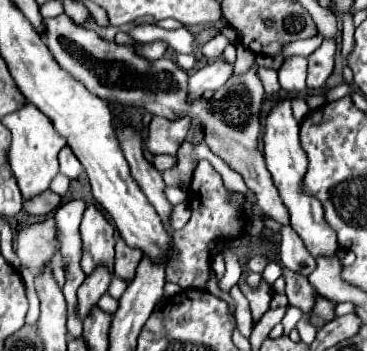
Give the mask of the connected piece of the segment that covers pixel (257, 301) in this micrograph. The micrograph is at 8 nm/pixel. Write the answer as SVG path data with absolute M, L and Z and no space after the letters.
M261 281L261 287L259 287L257 291L251 289L249 285L241 285L241 291L243 291L243 295L247 297L247 301L249 301L249 305L251 305L253 319L255 319L255 323L257 323L257 321L261 319L263 311L269 309L269 301L271 301L271 297L273 297L273 289L271 289L271 285L267 285L265 281Z

